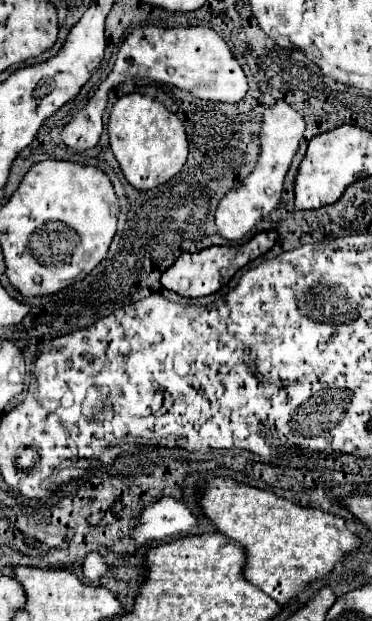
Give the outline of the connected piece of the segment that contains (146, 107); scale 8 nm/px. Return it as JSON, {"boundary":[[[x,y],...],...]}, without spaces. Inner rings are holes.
{"boundary":[[[140,93],[122,95],[110,111],[108,137],[114,157],[118,159],[128,183],[136,189],[146,191],[166,183],[186,163],[188,141],[182,121],[152,97]]]}

